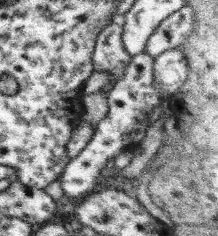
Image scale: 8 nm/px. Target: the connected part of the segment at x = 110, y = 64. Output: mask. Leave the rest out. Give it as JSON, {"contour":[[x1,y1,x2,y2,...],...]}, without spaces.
{"contour":[[107,24,96,40,92,54,94,71,108,72,112,76,112,81,102,86,102,92,107,93,114,87,132,59,131,53,125,50,122,37,123,28,119,24]]}

